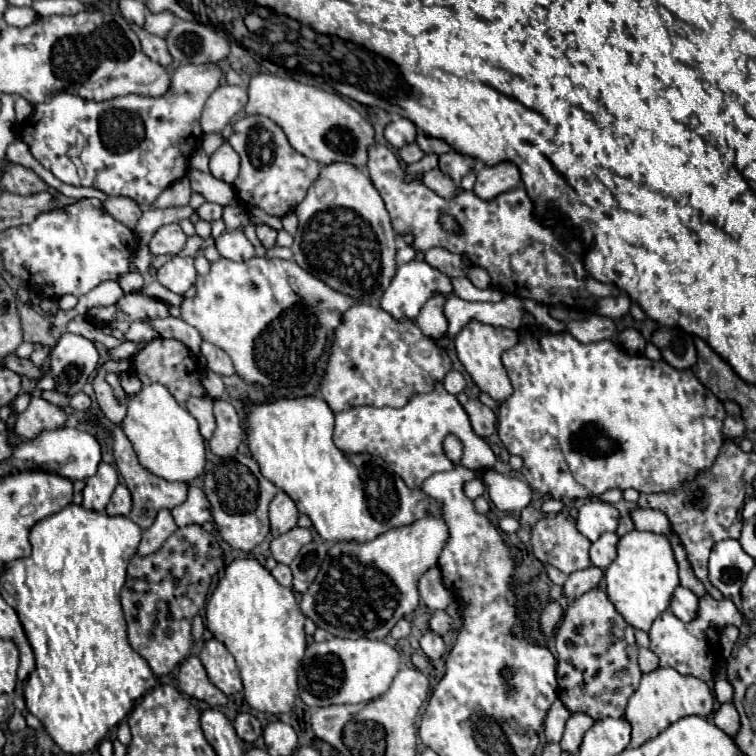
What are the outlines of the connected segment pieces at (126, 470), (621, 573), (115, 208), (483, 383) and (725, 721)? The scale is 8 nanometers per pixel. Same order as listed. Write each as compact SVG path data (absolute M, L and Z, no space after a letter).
M113 428L111 438L113 438L113 454L115 454L117 470L121 472L123 480L125 480L129 492L131 492L131 498L133 498L133 506L131 506L131 512L129 512L127 518L133 520L141 530L147 530L155 522L155 516L159 514L159 510L163 510L163 508L171 510L187 498L187 484L185 482L167 482L163 478L157 478L157 476L149 474L145 468L141 468L135 452L131 448L131 442L121 432L121 428Z
M631 530L617 542L617 558L605 570L607 596L615 604L617 612L639 630L649 632L653 620L665 612L671 604L671 596L679 584L677 564L665 536L653 532Z
M113 196L109 200L103 202L103 206L107 208L107 212L111 212L111 216L115 216L119 222L127 224L127 228L135 228L139 216L143 214L143 210L139 208L139 204L131 198L123 198L123 196Z
M471 320L469 324L463 326L463 330L455 336L455 348L461 364L473 378L473 382L479 386L481 392L487 392L493 400L503 402L507 396L511 396L513 388L509 382L509 376L505 372L505 366L501 364L501 354L509 348L513 348L519 342L519 332L511 328L495 328L481 324L477 320Z
M723 704L715 712L715 726L721 728L731 738L739 732L739 714L737 714L737 710L735 710L733 704Z

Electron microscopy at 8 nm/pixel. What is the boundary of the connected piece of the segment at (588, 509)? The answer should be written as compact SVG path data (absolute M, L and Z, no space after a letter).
M591 498L579 508L577 530L585 538L595 542L603 532L615 532L617 522L619 522L619 512L615 506L601 502L597 498Z

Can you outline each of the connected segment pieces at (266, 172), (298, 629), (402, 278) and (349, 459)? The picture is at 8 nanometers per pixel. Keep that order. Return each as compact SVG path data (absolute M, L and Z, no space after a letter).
M239 114L233 122L229 144L241 158L241 174L237 176L233 186L243 208L259 206L273 216L291 214L303 202L309 186L317 180L321 172L321 164L293 150L287 142L285 132L267 116Z
M235 558L227 564L205 606L207 630L225 644L237 662L243 694L261 712L289 712L297 696L297 664L305 652L305 616L291 588L281 586L255 558Z
M411 260L397 268L391 286L383 294L379 306L395 318L415 320L423 304L433 294L451 294L451 278L427 262Z
M317 396L303 398L275 398L271 402L245 402L247 422L247 446L257 460L263 476L271 480L279 490L291 496L301 514L307 514L323 540L373 540L375 536L411 524L427 514L427 496L419 490L411 490L393 468L373 454L345 454L333 444L333 412L325 400Z

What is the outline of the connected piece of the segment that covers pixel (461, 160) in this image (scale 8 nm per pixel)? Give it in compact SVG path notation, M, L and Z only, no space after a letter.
M451 150L443 156L439 156L439 168L459 186L461 178L475 170L475 158L459 154L457 150Z

